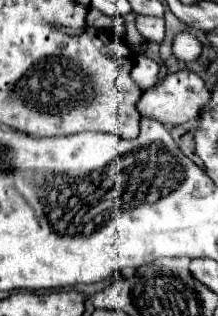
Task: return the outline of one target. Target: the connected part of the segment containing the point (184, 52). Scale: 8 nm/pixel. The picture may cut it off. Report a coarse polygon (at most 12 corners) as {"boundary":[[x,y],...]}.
{"boundary":[[188,31],[172,41],[174,57],[188,63],[202,55],[202,43]]}

